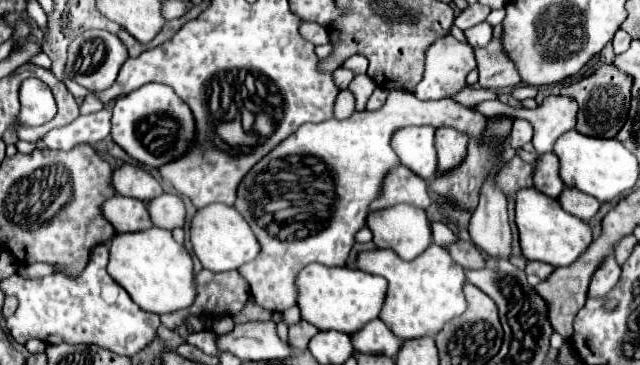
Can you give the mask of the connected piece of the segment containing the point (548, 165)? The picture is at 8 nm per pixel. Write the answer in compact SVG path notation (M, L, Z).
M544 154L536 162L536 172L534 172L534 188L544 192L546 196L558 198L564 190L562 178L560 178L560 164L554 154Z

